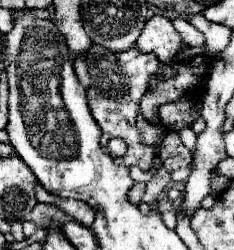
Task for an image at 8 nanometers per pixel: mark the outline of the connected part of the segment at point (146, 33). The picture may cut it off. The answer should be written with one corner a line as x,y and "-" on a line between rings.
152,16
142,34
138,36
136,46
142,52
152,52
158,56
160,62
170,62
176,52
182,48
182,40
180,34
174,30
170,18
166,16

